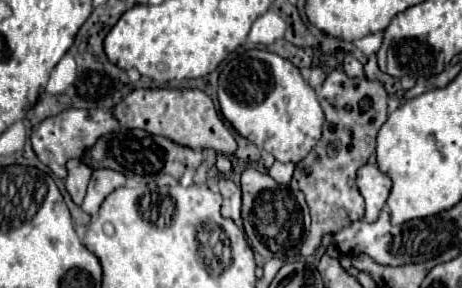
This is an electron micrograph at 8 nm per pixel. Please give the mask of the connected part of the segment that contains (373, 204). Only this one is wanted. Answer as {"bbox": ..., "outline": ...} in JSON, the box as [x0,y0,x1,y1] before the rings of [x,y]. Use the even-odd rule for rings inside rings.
{"bbox":[357,164,391,222],"outline":[[[365,164],[357,170],[357,186],[361,196],[365,198],[365,222],[375,222],[381,208],[385,206],[389,192],[391,192],[391,180],[387,174],[383,174],[377,166]]]}

